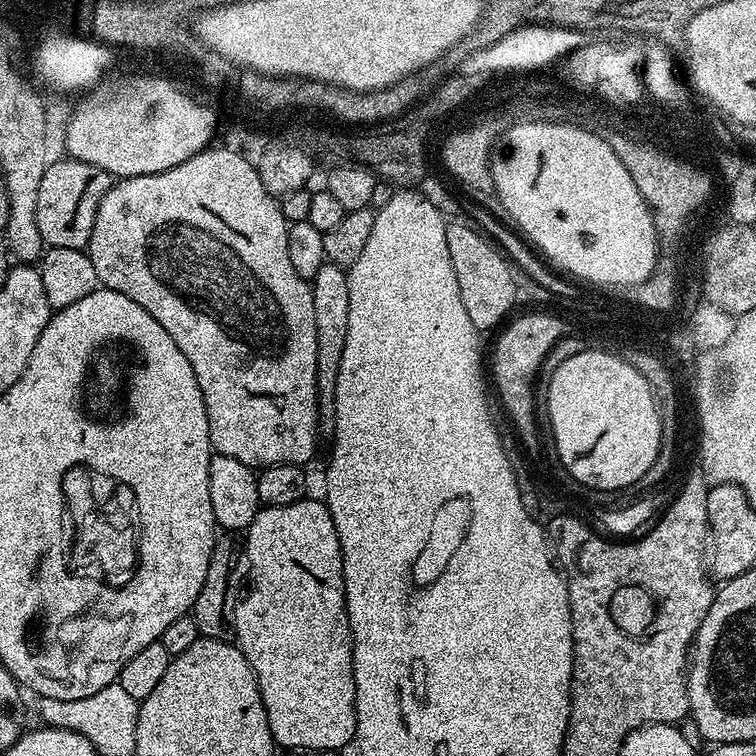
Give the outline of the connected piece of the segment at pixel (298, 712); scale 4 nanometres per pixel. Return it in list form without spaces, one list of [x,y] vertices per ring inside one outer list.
[[[305,498],[290,506],[261,507],[254,522],[246,529],[248,536],[248,572],[252,575],[252,589],[248,597],[236,608],[236,637],[244,657],[250,662],[252,673],[260,687],[260,697],[266,706],[266,718],[270,726],[270,734],[277,745],[284,748],[309,748],[310,750],[330,750],[335,753],[347,744],[353,743],[356,734],[356,687],[354,686],[354,670],[352,669],[352,631],[348,625],[348,608],[344,604],[344,563],[340,539],[334,526],[334,518],[330,514],[327,503],[323,499]]]

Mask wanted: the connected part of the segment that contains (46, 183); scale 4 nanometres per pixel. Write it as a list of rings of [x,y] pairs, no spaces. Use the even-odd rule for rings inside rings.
[[[61,158],[49,163],[42,174],[42,186],[38,189],[38,231],[42,233],[48,248],[87,249],[90,234],[94,230],[94,218],[98,214],[98,206],[102,198],[112,188],[113,177],[98,166],[90,166],[86,162],[78,162],[71,158]]]

